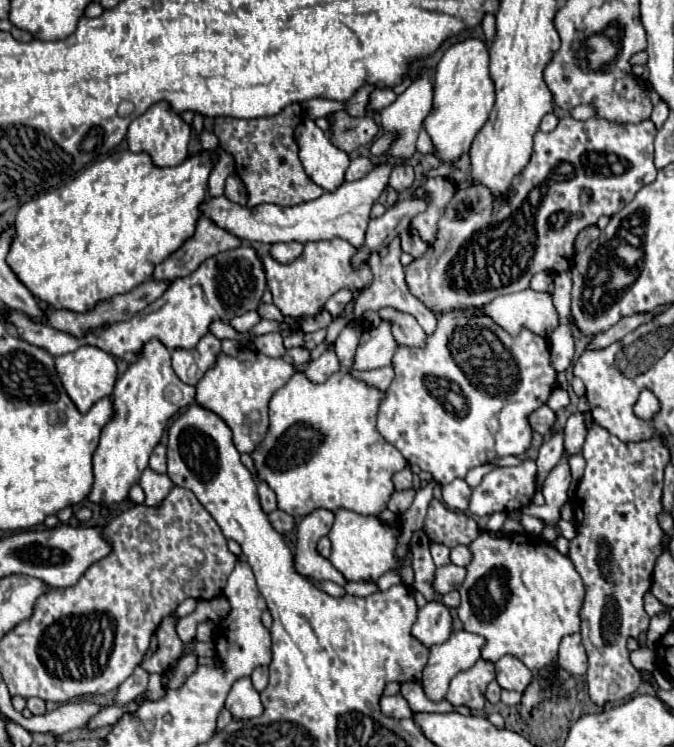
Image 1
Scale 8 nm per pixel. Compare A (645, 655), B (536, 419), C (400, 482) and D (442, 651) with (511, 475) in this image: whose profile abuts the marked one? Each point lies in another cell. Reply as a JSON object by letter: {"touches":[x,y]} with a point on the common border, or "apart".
{"A":"apart","B":"apart","C":"apart","D":"apart"}

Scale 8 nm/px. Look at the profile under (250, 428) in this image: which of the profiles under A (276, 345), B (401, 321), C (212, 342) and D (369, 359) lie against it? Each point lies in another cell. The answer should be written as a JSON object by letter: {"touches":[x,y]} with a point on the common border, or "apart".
{"A":{"touches":[266,354]},"B":"apart","C":{"touches":[209,368]},"D":"apart"}

